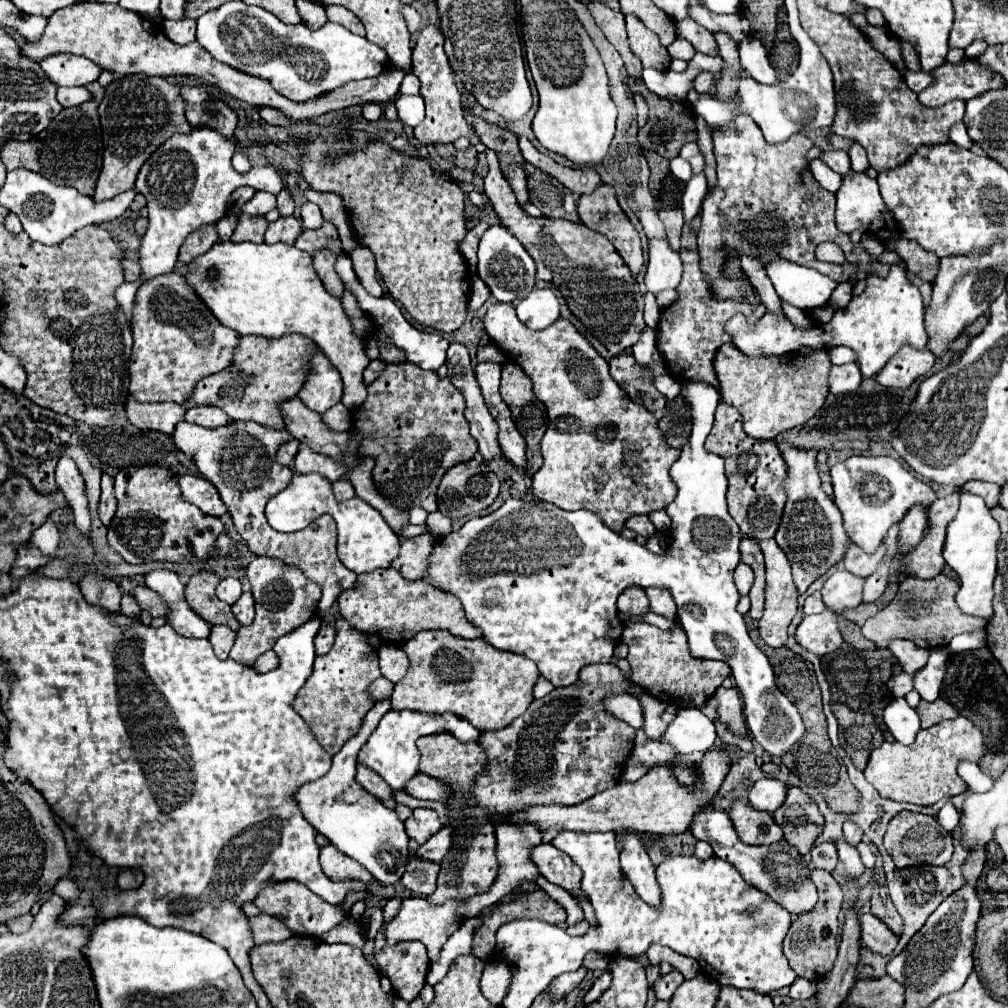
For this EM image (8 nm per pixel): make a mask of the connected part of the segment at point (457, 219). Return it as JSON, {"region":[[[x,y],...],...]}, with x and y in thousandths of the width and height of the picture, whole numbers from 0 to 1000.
{"region":[[[256,105],[256,111],[262,121],[270,125],[288,125],[290,133],[302,143],[300,149],[300,177],[313,190],[335,192],[347,214],[351,232],[357,242],[367,246],[373,254],[373,266],[379,272],[379,278],[405,312],[419,323],[427,323],[438,329],[454,327],[462,317],[464,292],[466,292],[466,272],[460,254],[456,252],[454,242],[460,238],[462,214],[460,198],[462,192],[452,181],[444,181],[440,175],[433,175],[423,159],[397,151],[383,141],[365,141],[363,147],[351,149],[347,133],[335,125],[313,125],[308,119],[290,121],[284,113],[268,105]]]}

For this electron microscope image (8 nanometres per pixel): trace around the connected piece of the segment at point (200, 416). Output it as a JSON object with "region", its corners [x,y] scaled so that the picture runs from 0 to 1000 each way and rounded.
{"region":[[[196,403],[196,405],[188,405],[185,407],[183,411],[183,417],[187,419],[192,419],[192,421],[198,421],[202,425],[218,425],[218,423],[224,423],[228,419],[228,415],[218,407],[218,405],[206,405],[206,403]]]}

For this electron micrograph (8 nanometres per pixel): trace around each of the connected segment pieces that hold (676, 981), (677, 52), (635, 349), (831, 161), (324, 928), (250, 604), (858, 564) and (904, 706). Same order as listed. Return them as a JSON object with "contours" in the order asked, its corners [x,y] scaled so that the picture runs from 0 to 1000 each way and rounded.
{"contours":[[[[667,962],[663,966],[657,966],[651,974],[649,974],[648,982],[653,992],[665,992],[671,980],[677,975],[677,966],[673,962]]],[[[671,38],[671,42],[667,42],[663,46],[663,52],[665,52],[667,58],[679,58],[679,60],[685,60],[690,54],[690,50],[687,48],[687,44],[681,42],[681,40],[677,40],[677,38]]],[[[641,325],[639,331],[635,333],[635,337],[627,343],[627,351],[631,357],[635,357],[641,365],[645,365],[645,355],[647,355],[647,349],[651,347],[651,341],[649,341],[649,327],[647,325]]],[[[835,149],[815,151],[815,153],[813,153],[813,159],[815,159],[821,167],[825,167],[827,171],[831,171],[831,173],[835,173],[835,175],[845,169],[845,167],[843,167],[843,157],[841,157],[841,153],[835,151]]],[[[292,873],[266,877],[256,887],[256,891],[252,893],[252,897],[262,907],[280,913],[296,929],[319,929],[321,925],[325,925],[327,921],[331,921],[333,917],[337,917],[343,911],[343,905],[337,899],[329,899],[329,897],[321,895],[319,891],[315,891],[313,887],[310,887],[304,879],[300,879],[298,875],[292,875]]],[[[242,587],[238,591],[238,595],[234,599],[230,599],[230,607],[232,607],[234,615],[240,621],[250,619],[250,615],[252,615],[252,593],[250,593],[250,587]]],[[[847,540],[841,542],[839,546],[839,552],[837,552],[837,563],[853,573],[861,573],[863,569],[869,567],[871,560],[875,558],[877,554],[877,540],[871,544],[871,550],[859,550],[855,544],[849,544]]],[[[887,692],[877,702],[877,716],[893,738],[905,738],[913,724],[913,714],[909,704],[903,702],[897,692]]]]}

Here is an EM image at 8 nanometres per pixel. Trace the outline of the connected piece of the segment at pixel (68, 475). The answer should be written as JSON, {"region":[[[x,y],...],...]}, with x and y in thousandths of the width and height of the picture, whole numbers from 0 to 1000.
{"region":[[[60,452],[56,460],[56,482],[63,492],[67,494],[71,508],[73,508],[73,520],[75,524],[89,532],[89,506],[87,506],[87,494],[85,494],[85,484],[83,476],[79,472],[77,462],[73,460],[71,454]]]}

